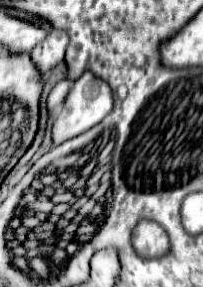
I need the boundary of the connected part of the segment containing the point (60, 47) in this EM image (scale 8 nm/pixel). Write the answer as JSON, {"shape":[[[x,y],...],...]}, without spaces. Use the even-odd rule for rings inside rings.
{"shape":[[[52,29],[50,35],[38,47],[32,49],[32,57],[42,71],[48,71],[60,61],[64,61],[66,47],[68,47],[68,31]]]}

